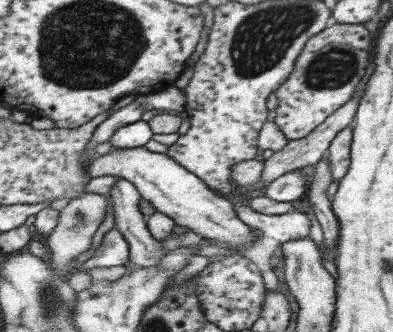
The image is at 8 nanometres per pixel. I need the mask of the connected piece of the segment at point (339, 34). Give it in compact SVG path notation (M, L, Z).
M339 24L317 33L299 56L294 72L275 93L279 103L275 122L290 139L307 137L328 116L351 100L357 81L365 75L371 55L371 37L362 24Z

